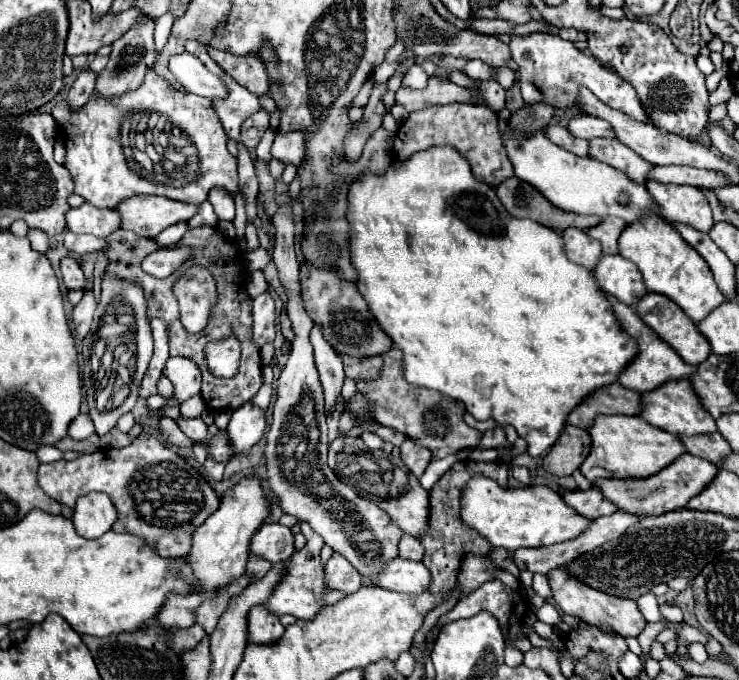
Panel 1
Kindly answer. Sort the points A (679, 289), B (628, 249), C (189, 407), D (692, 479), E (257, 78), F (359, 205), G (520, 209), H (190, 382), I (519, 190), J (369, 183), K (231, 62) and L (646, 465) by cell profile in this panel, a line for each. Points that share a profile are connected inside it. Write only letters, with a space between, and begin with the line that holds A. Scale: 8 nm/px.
A B
C
D
E K
F J
G I
H
L

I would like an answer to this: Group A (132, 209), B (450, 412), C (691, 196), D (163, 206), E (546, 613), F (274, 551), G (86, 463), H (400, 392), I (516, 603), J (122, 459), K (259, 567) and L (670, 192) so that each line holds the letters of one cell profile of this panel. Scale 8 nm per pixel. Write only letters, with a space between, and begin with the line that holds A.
A D
B H
C L
E
F
G J
I
K

